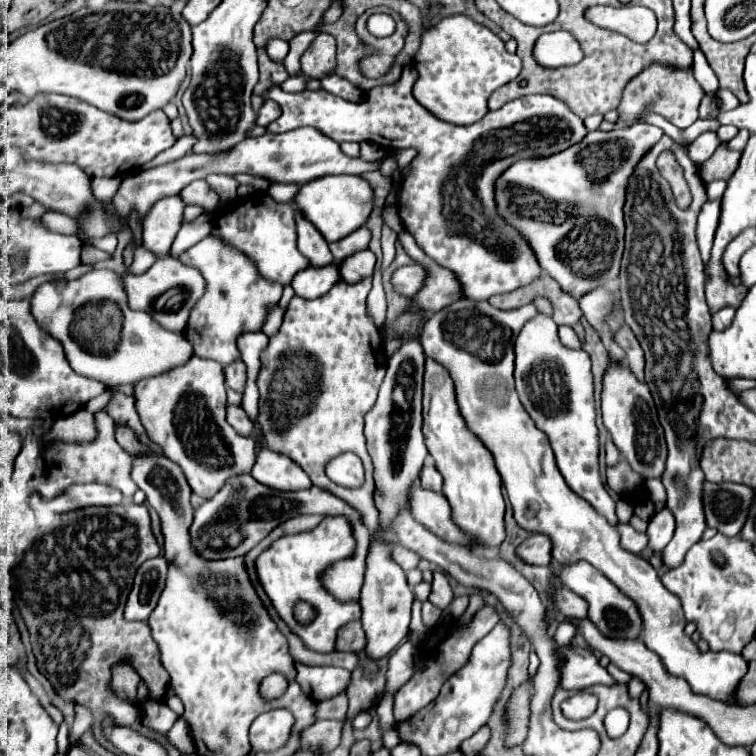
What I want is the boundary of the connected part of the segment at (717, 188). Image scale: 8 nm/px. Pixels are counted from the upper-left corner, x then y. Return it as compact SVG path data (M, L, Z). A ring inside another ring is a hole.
M711 181L711 183L707 183L707 185L705 185L707 197L709 197L711 201L713 201L713 199L719 199L719 197L723 195L725 187L727 187L727 181Z

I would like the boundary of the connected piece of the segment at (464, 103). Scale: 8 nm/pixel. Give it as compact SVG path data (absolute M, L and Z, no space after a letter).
M451 15L439 21L429 31L425 31L421 35L421 45L419 45L419 51L415 53L415 59L429 59L427 63L413 61L413 67L417 71L417 81L413 85L415 99L437 119L447 121L451 125L471 125L483 119L485 113L489 111L487 109L489 95L501 85L513 81L521 71L521 59L517 55L507 53L503 41L497 35L493 35L487 27L475 23L467 15Z

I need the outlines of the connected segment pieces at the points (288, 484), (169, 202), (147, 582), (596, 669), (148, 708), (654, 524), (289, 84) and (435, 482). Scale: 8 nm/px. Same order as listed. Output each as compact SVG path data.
M267 447L257 451L257 461L253 465L251 477L277 491L301 491L311 487L311 479L295 461Z
M179 195L159 199L151 211L147 211L147 219L142 224L142 245L151 251L155 257L165 257L169 253L169 247L181 229L181 217L183 217L185 203Z
M157 555L155 559L149 559L139 567L133 589L127 599L127 607L125 607L127 621L149 619L149 615L155 609L157 599L165 587L167 567L169 567L169 563L167 563L165 555Z
M575 645L561 649L563 665L561 665L561 687L583 691L591 685L615 685L605 667L599 665L597 657Z
M145 701L141 705L141 713L143 713L143 725L155 729L157 733L167 733L173 725L175 719L179 719L179 715L175 715L165 701Z
M663 507L663 511L659 511L657 515L651 517L647 537L649 537L649 547L653 551L661 553L667 547L667 543L673 537L673 521L675 521L675 517L671 515L671 511L667 507Z
M298 75L295 77L288 77L280 87L284 91L288 92L301 92L304 91L306 88L306 82L311 79L311 77L307 77L306 75Z
M425 461L421 473L419 473L419 481L425 489L433 489L433 491L441 491L441 485L443 485L443 479L441 479L441 473L435 469L433 461Z

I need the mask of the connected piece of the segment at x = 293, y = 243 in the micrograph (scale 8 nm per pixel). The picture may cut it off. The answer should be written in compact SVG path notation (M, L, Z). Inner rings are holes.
M255 193L247 199L239 199L239 203L225 207L217 221L221 221L221 225L215 225L211 235L219 235L229 247L243 251L249 259L253 259L259 275L271 283L289 285L293 275L309 265L309 261L303 259L303 255L297 251L295 209L291 203L277 203L265 193Z

